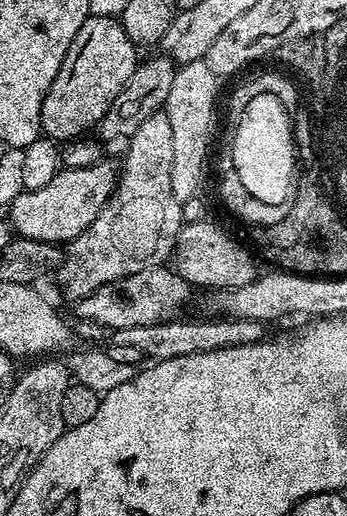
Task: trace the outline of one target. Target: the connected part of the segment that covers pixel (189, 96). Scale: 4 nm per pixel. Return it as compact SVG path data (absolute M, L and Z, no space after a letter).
M186 62L176 70L173 87L162 107L174 132L174 164L170 164L170 188L180 203L197 197L208 145L212 142L212 125L216 122L216 82L218 76L203 62Z

